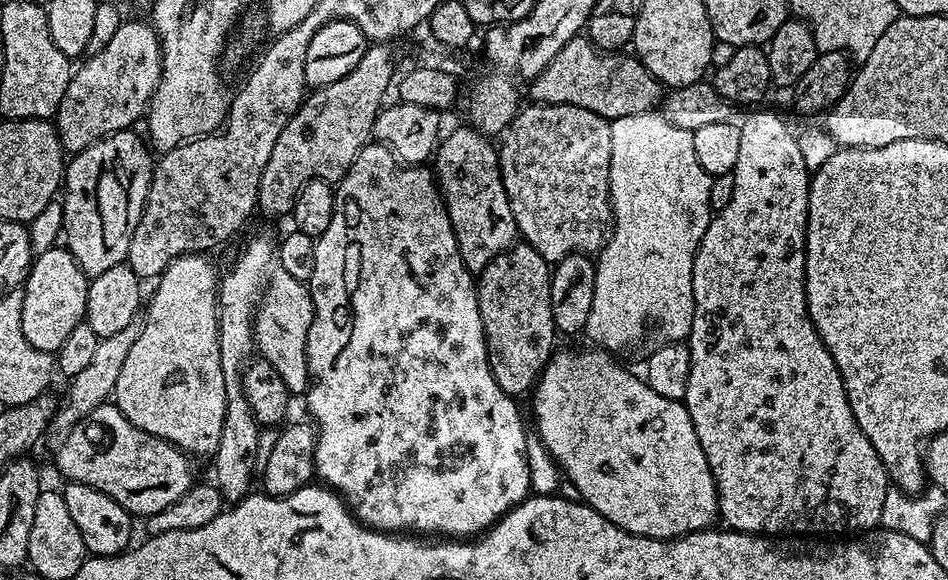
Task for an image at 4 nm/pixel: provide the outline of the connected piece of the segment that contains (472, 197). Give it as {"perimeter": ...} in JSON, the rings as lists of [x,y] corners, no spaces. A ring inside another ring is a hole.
{"perimeter":[[[471,126],[463,127],[454,129],[449,136],[447,133],[437,143],[434,153],[434,175],[436,187],[440,190],[440,197],[444,199],[444,205],[448,211],[464,264],[469,272],[478,274],[489,262],[498,258],[498,254],[502,254],[507,248],[511,248],[513,244],[517,243],[518,233],[514,214],[510,210],[510,198],[506,194],[506,186],[502,182],[500,154],[497,145],[491,144],[488,141],[491,139],[485,133],[477,132]]]}

